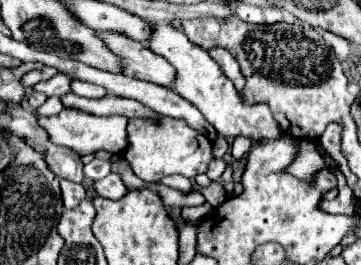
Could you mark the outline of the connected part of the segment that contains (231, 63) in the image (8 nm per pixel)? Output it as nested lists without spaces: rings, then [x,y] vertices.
[[[212,48],[212,50],[210,50],[210,56],[212,56],[212,60],[222,68],[222,72],[234,82],[236,90],[242,92],[242,88],[244,88],[244,84],[246,84],[246,78],[244,78],[244,74],[240,72],[240,66],[238,66],[236,58],[234,58],[228,50],[224,50],[224,48]]]

